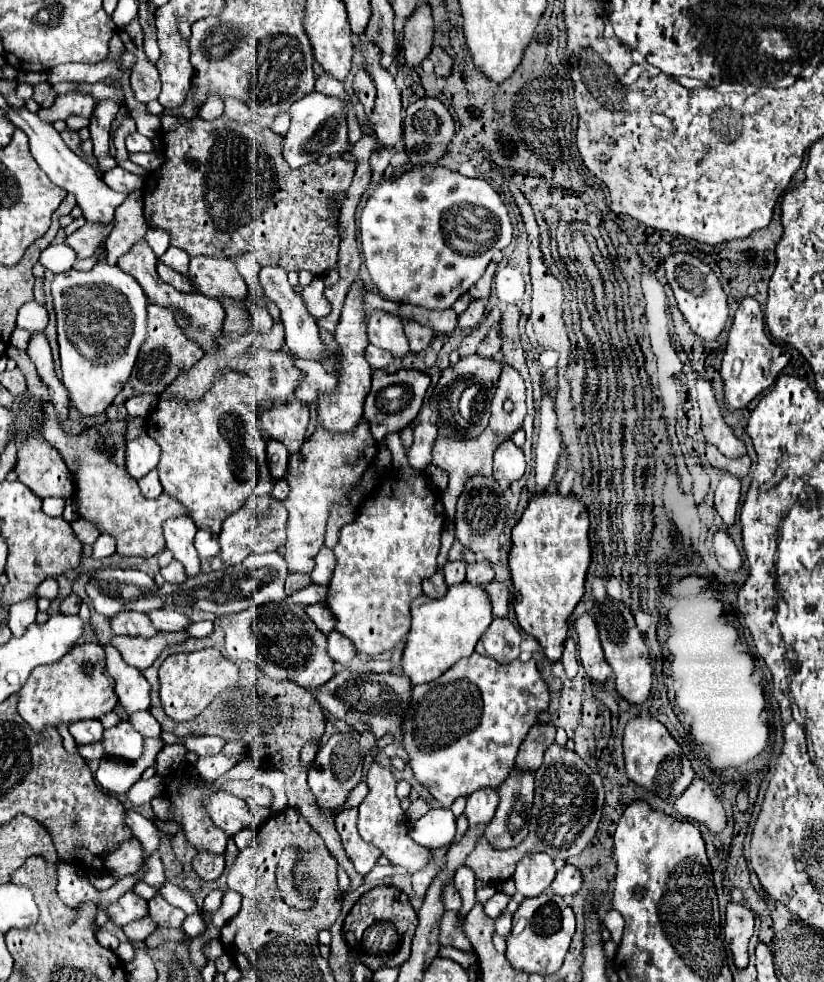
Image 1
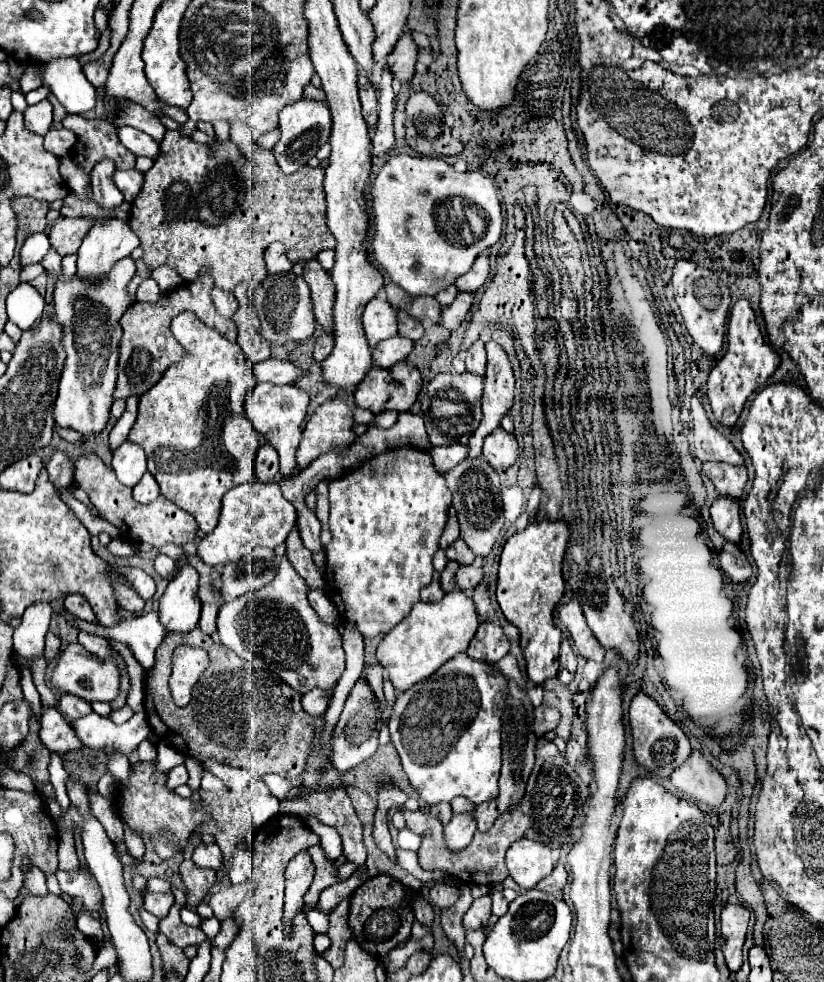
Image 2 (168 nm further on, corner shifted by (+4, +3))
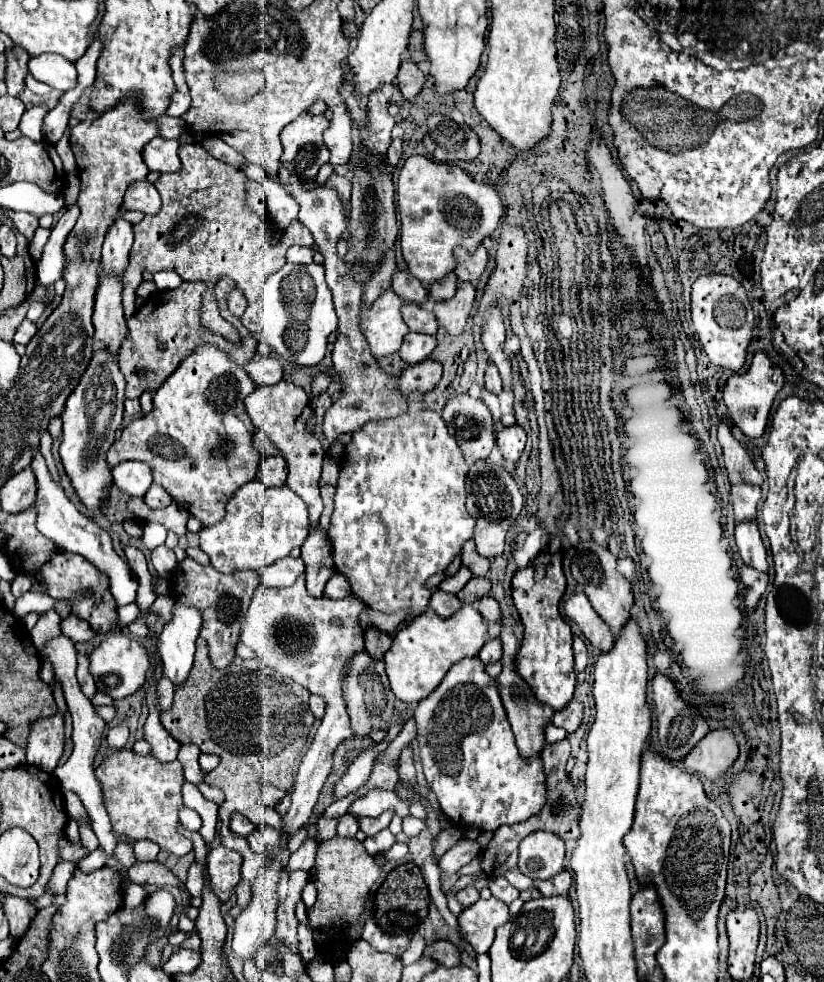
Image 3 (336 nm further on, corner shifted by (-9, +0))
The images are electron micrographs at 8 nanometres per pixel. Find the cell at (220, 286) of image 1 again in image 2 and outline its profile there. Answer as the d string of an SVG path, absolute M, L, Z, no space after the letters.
M204 268L200 272L202 278L194 280L194 282L186 282L180 284L178 292L172 294L162 294L160 300L156 304L144 304L144 302L134 302L124 316L120 318L120 326L122 326L122 338L120 338L120 374L118 374L118 386L114 392L114 398L128 398L128 396L142 396L146 390L150 390L166 372L166 368L170 364L174 364L176 360L182 358L182 348L180 344L174 340L172 332L170 332L170 322L176 314L190 310L194 312L208 328L220 330L222 336L228 336L228 340L236 342L236 324L230 318L220 316L210 300L210 288L214 286L214 280L210 274L210 268Z

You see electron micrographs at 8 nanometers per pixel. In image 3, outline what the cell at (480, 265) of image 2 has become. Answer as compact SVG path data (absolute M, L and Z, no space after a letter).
M479 247L473 255L465 255L465 251L455 251L459 257L461 267L457 267L457 277L459 281L467 281L467 283L479 283L481 275L487 269L489 263L489 253L485 247Z

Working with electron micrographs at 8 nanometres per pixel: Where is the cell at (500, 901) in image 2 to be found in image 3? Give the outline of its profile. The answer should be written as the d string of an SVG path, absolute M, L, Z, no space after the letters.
M505 877L503 879L491 879L489 881L489 889L491 889L493 897L497 897L499 901L503 901L507 905L511 905L519 897L519 891L513 885L509 885Z

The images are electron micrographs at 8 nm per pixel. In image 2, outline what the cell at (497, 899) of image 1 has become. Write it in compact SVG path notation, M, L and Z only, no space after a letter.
M482 896L482 898L474 900L472 906L468 908L468 912L462 918L464 928L466 930L482 930L482 928L486 928L488 920L490 920L490 906L492 906L490 896Z

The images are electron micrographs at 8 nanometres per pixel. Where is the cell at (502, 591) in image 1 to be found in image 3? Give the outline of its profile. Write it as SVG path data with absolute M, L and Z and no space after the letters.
M485 595L485 597L479 599L477 609L479 609L479 613L483 615L483 619L485 619L487 625L489 625L489 635L491 635L491 639L493 639L493 637L499 637L499 633L501 633L501 619L503 619L503 617L501 617L501 609L499 609L497 599Z

